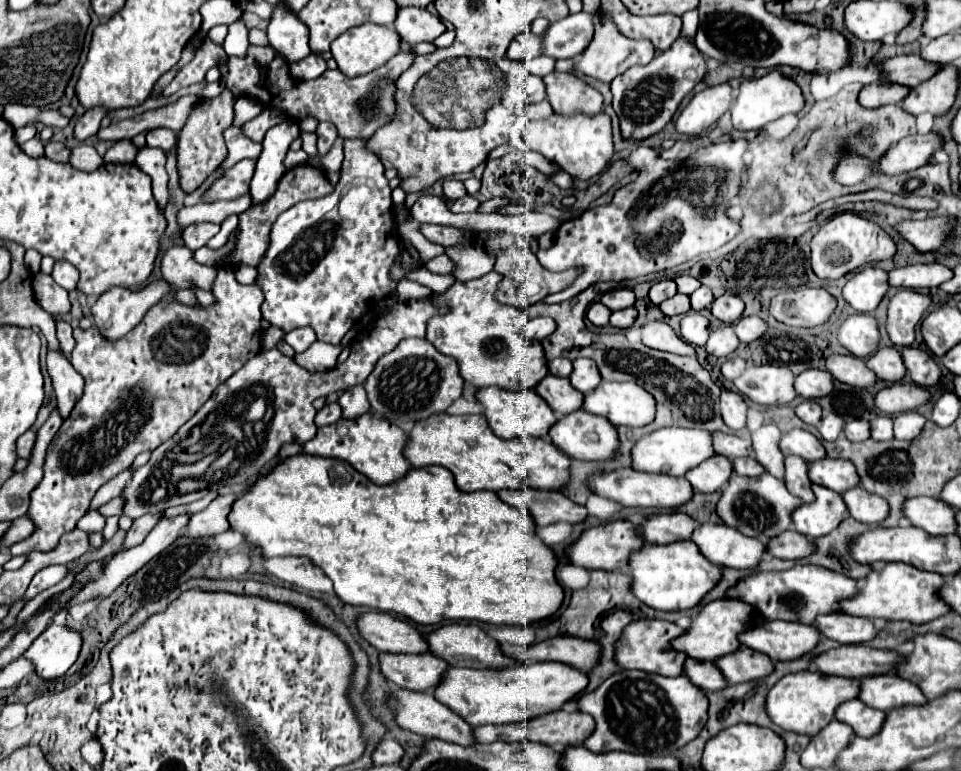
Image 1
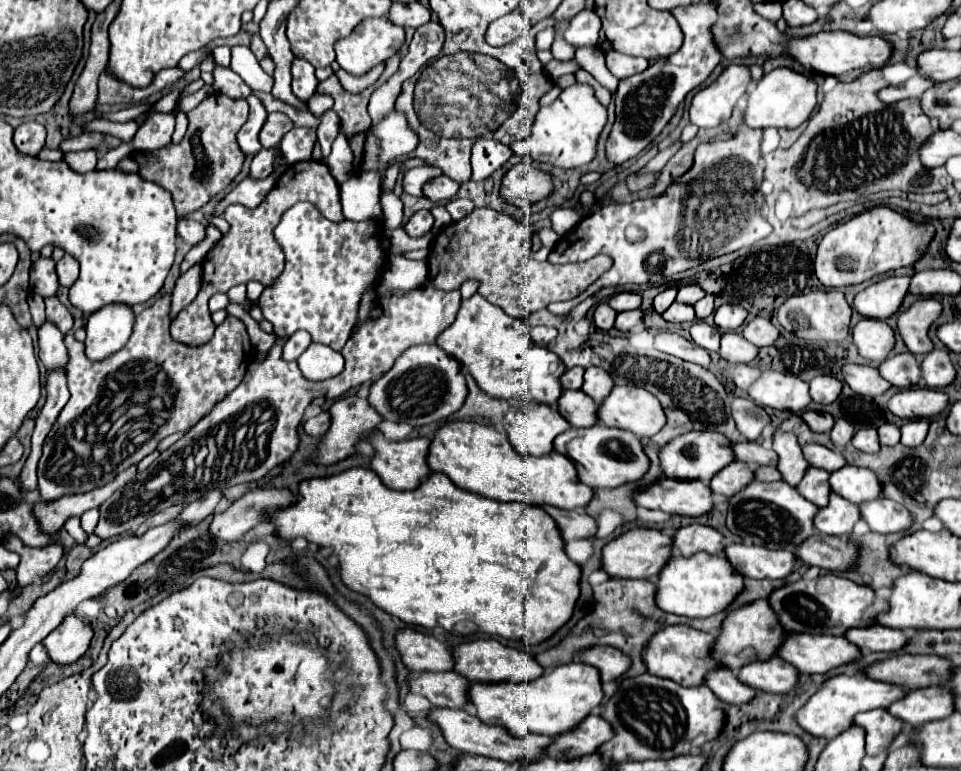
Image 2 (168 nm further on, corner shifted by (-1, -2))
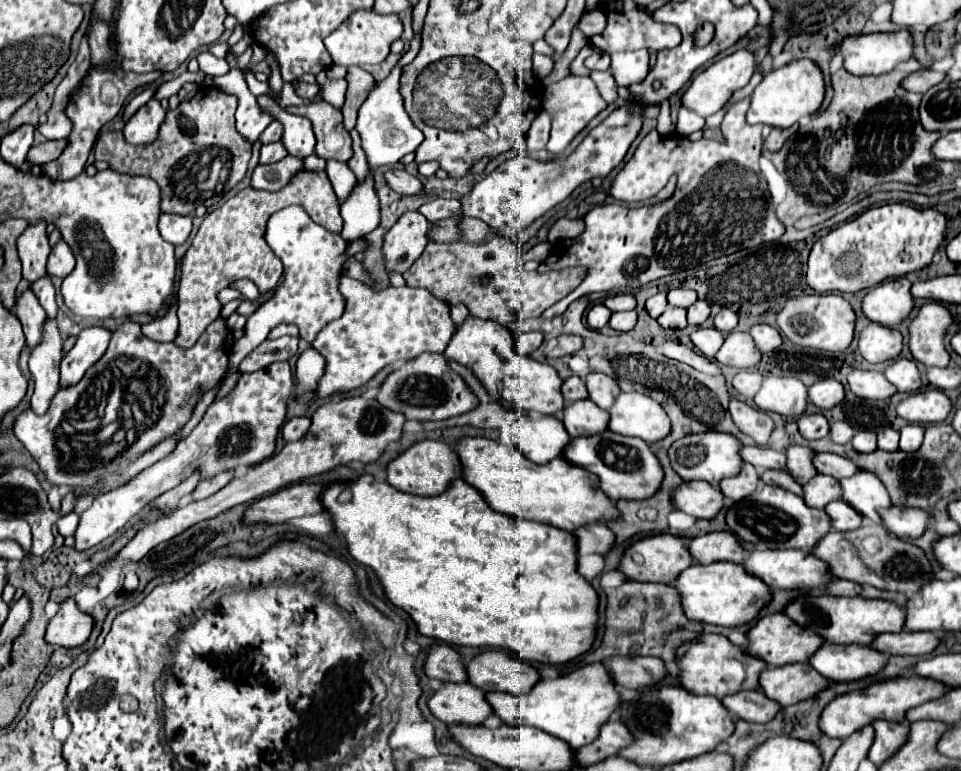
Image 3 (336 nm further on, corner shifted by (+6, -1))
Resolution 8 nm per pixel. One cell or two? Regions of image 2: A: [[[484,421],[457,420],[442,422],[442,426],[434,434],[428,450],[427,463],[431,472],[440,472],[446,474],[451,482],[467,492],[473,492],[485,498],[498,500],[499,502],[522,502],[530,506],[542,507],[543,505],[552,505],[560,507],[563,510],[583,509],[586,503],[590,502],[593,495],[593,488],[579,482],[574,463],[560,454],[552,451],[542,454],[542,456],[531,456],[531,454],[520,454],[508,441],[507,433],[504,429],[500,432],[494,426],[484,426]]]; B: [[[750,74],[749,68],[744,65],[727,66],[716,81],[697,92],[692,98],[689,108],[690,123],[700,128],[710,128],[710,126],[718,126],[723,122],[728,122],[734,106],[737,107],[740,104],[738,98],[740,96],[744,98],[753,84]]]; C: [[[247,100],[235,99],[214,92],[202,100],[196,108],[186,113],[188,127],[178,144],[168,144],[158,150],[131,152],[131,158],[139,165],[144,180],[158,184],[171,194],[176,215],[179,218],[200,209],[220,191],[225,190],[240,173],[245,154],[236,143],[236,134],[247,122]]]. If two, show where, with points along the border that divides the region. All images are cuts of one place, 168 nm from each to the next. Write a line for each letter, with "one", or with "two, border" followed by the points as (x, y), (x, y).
A: one
B: one
C: one

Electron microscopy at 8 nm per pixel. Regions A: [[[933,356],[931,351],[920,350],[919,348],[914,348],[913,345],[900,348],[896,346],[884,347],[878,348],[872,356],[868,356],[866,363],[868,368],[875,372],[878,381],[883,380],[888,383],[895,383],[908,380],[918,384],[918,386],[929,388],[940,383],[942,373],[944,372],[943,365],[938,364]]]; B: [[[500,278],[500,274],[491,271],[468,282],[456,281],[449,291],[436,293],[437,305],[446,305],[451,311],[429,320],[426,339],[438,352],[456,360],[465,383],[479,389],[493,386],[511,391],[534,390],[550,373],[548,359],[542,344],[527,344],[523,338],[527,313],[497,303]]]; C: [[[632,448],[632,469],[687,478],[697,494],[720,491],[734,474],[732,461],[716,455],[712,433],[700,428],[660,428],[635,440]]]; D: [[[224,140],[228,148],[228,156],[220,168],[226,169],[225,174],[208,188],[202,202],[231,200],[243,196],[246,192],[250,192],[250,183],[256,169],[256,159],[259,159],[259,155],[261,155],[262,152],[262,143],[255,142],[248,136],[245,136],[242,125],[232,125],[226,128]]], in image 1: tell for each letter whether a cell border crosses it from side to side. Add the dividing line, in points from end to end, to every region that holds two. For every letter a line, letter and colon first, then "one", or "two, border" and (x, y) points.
A: two, border (899, 348), (907, 370), (907, 379)
B: one
C: two, border (716, 455), (712, 455), (689, 469), (684, 476)
D: two, border (255, 159), (241, 159), (226, 169)

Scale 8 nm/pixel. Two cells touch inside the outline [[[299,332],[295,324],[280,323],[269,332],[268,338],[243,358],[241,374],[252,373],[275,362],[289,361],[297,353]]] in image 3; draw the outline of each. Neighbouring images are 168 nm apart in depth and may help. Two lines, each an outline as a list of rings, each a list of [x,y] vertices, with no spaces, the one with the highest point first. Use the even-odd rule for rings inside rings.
[[[280,323],[280,325],[276,325],[274,329],[271,329],[269,335],[267,336],[267,339],[274,341],[275,339],[279,339],[279,337],[282,336],[298,337],[299,332],[297,326],[293,323]]]
[[[282,336],[274,341],[266,339],[263,344],[259,344],[256,349],[243,358],[239,365],[239,372],[241,374],[252,373],[263,369],[266,365],[291,360],[297,353],[298,342],[297,336]]]

